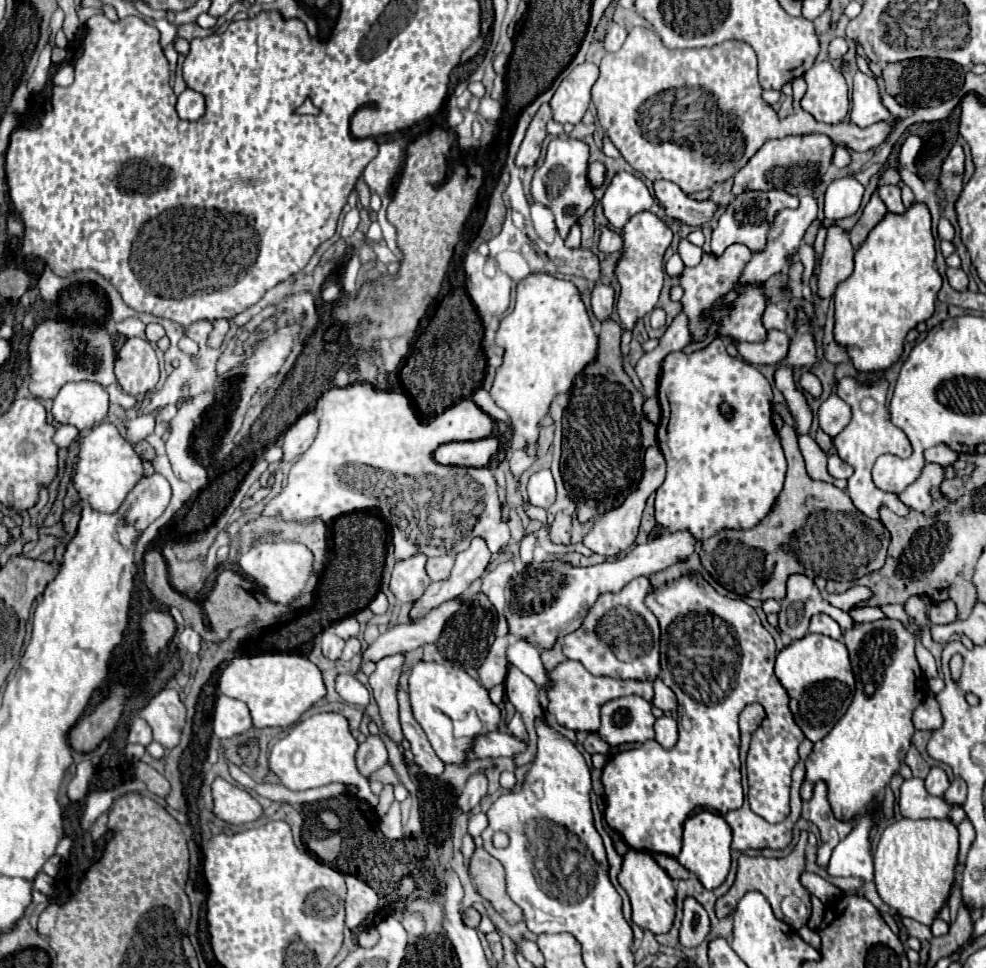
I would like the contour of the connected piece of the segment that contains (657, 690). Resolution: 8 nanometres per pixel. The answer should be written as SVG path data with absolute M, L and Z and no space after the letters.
M660 678L654 680L654 700L652 700L652 704L656 708L664 710L666 714L676 710L676 696L674 696L674 692Z

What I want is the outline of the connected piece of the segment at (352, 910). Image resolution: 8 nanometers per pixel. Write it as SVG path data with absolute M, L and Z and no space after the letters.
M352 874L344 875L347 887L346 895L346 926L352 930L362 924L362 920L376 910L378 894L360 878Z

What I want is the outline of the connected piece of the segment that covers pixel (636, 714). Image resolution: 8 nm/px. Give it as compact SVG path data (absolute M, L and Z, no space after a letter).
M626 696L602 706L602 726L598 732L610 746L646 742L654 738L654 722L650 702L640 696Z

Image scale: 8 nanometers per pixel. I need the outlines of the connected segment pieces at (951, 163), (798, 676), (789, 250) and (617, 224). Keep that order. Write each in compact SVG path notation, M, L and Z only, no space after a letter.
M954 144L952 152L948 154L948 158L942 164L942 172L954 172L954 174L964 172L964 152L962 152L960 144Z
M806 634L800 640L792 640L792 644L778 652L776 676L788 690L794 720L812 742L822 740L834 728L854 696L854 674L850 668L848 650L844 642L832 640L824 634Z
M810 194L800 198L800 206L796 210L782 210L776 216L776 222L774 222L774 226L772 226L772 230L768 234L766 250L752 256L752 260L744 266L744 272L740 274L740 284L764 284L770 276L782 272L788 266L788 258L798 252L802 236L804 236L806 228L810 226L810 222L816 218L816 214L818 214L818 202Z
M616 172L612 182L608 184L602 196L604 216L608 218L610 226L622 230L624 224L642 210L650 210L652 196L646 184L630 172Z

